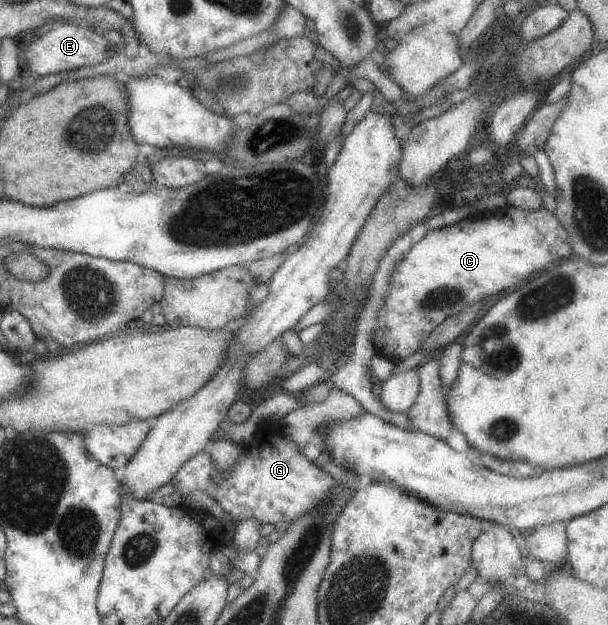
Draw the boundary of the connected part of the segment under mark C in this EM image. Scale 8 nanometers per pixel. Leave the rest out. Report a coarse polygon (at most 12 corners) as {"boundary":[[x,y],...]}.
{"boundary":[[543,205],[428,230],[391,270],[375,353],[571,256]]}

